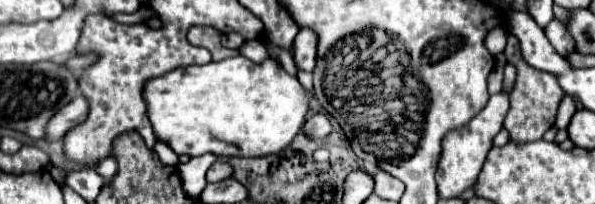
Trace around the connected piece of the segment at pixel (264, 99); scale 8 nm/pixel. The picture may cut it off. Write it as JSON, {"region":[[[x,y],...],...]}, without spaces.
{"region":[[[234,56],[222,62],[210,62],[206,66],[186,66],[172,70],[148,82],[144,88],[144,98],[156,138],[168,142],[176,154],[200,156],[212,152],[218,156],[252,158],[280,152],[294,140],[306,122],[312,92],[302,88],[298,78],[288,74],[282,64],[272,58],[256,64],[244,56]]]}

